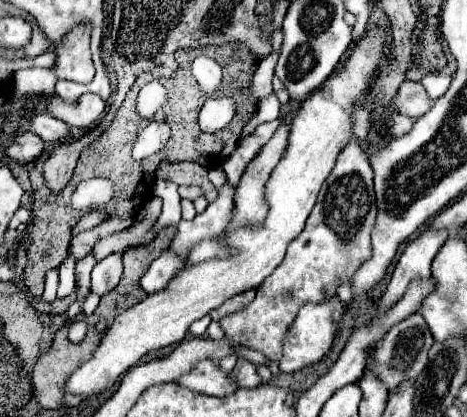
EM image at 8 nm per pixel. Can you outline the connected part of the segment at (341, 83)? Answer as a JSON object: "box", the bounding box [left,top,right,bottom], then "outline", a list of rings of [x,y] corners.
{"box":[65,23,389,401],"outline":[[[379,23],[351,49],[345,67],[301,103],[301,109],[291,123],[287,151],[265,185],[265,201],[269,205],[265,221],[259,227],[239,227],[229,231],[223,237],[223,243],[231,249],[229,257],[207,259],[195,265],[183,263],[165,289],[147,295],[137,305],[119,313],[113,325],[103,331],[93,357],[71,373],[65,383],[65,393],[87,401],[107,391],[121,375],[137,365],[145,353],[179,343],[193,321],[205,317],[229,297],[247,289],[257,289],[275,271],[275,267],[283,261],[291,239],[303,231],[303,225],[317,201],[317,193],[331,173],[335,155],[351,139],[351,103],[355,103],[355,99],[359,99],[359,103],[365,99],[367,87],[371,87],[371,75],[377,75],[379,59],[383,59],[389,49],[387,41],[387,23]]]}

